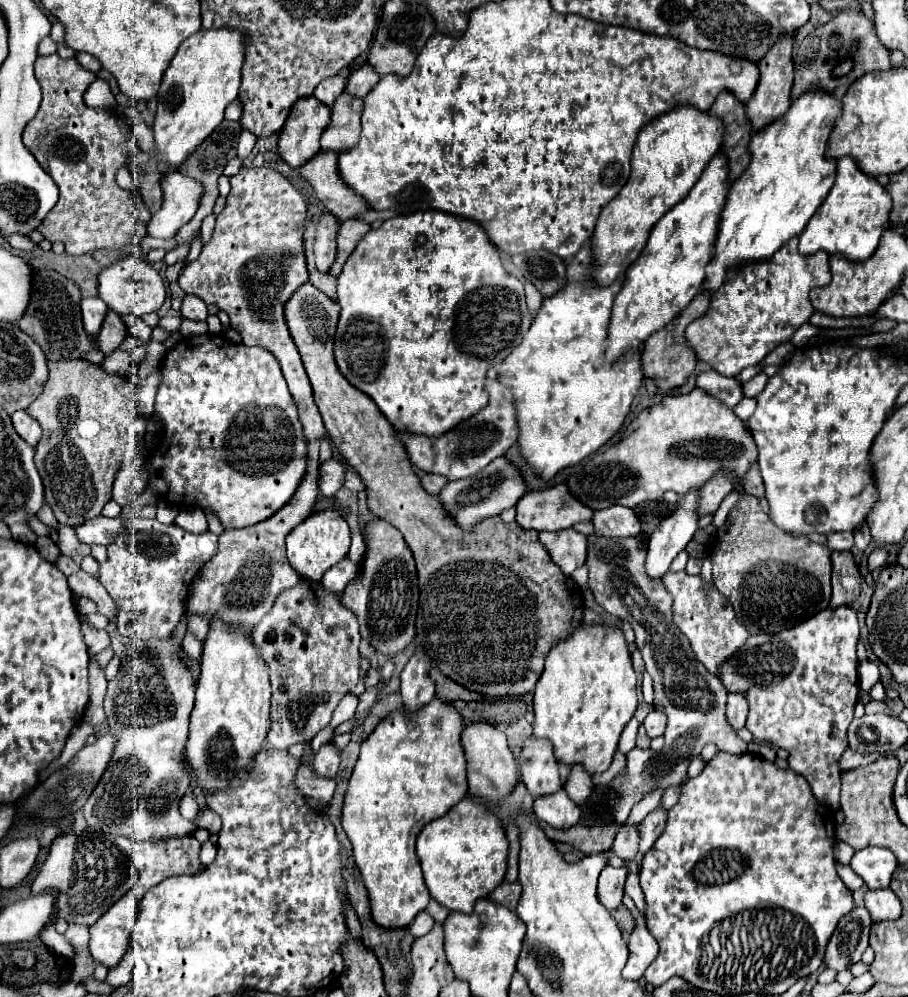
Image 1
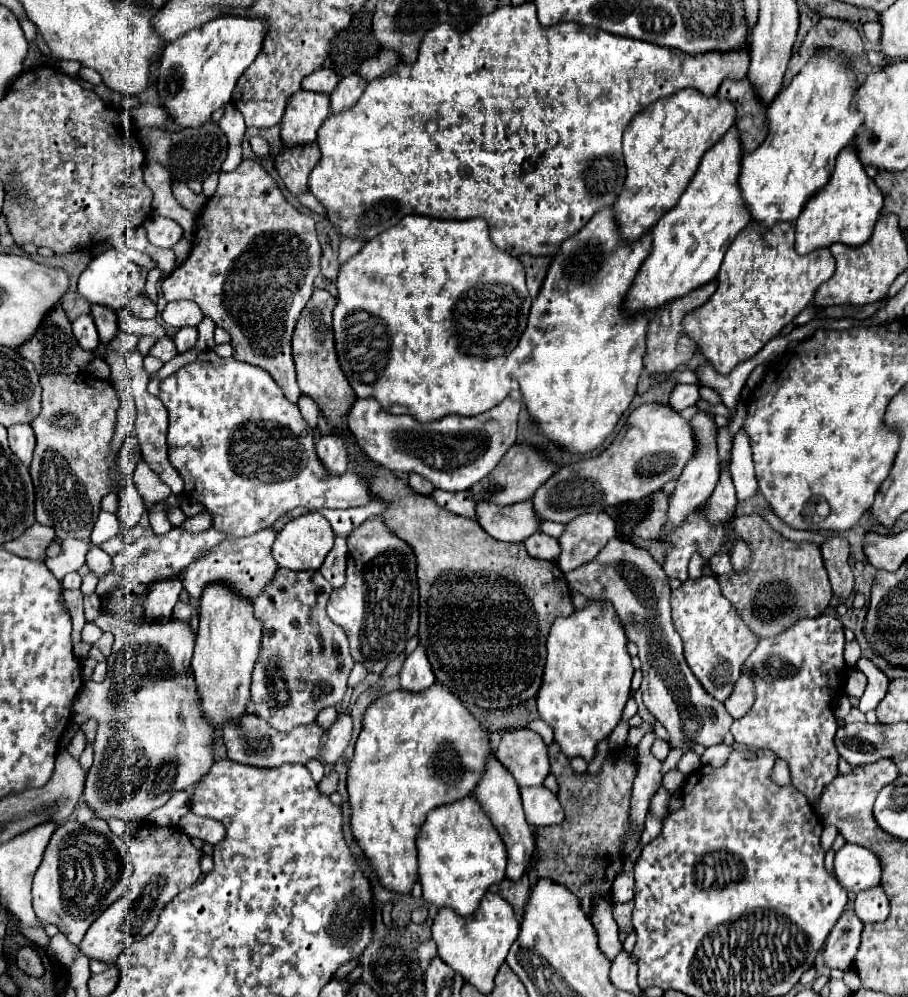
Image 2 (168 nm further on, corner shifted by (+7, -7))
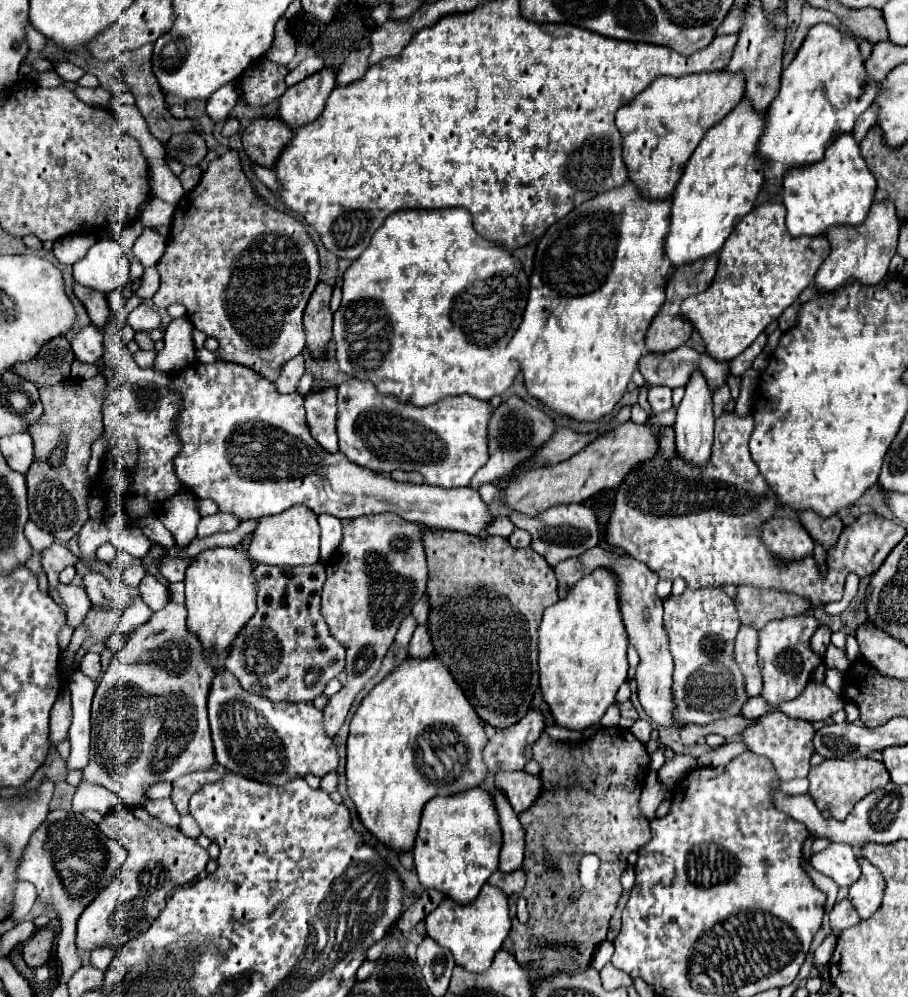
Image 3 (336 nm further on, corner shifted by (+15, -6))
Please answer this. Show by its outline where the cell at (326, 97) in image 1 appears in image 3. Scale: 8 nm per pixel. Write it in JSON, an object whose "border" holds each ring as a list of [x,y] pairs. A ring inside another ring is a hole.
{"border":[[[312,56],[312,58],[306,58],[306,60],[302,60],[290,74],[288,74],[288,78],[286,78],[286,84],[288,86],[294,86],[294,84],[298,84],[298,82],[302,82],[304,78],[308,78],[308,76],[312,76],[312,74],[316,74],[316,72],[320,72],[324,68],[324,62],[322,62],[322,58],[318,58],[318,56]]]}

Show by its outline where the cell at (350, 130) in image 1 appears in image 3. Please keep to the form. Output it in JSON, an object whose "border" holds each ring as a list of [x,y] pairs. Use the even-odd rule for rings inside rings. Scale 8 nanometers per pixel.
{"border":[[[360,48],[360,50],[354,50],[346,60],[344,64],[340,66],[340,70],[336,72],[336,86],[348,86],[348,84],[354,84],[358,80],[364,78],[366,70],[368,70],[368,50],[370,48]]]}

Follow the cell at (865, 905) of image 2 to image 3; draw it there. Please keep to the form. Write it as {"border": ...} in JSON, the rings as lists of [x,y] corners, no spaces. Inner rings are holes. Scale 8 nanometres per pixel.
{"border":[[[860,858],[860,862],[862,862],[862,876],[850,886],[848,900],[852,902],[852,906],[858,910],[860,918],[864,920],[864,918],[870,918],[882,902],[884,878],[880,870],[876,870],[868,860]]]}

